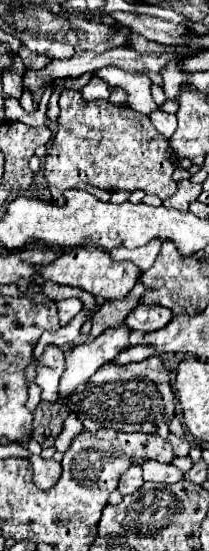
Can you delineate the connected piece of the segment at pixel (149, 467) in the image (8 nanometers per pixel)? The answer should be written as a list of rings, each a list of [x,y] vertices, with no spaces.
[[[147,460],[143,464],[143,478],[155,484],[175,484],[183,478],[183,472],[173,464],[161,464],[155,460]]]

